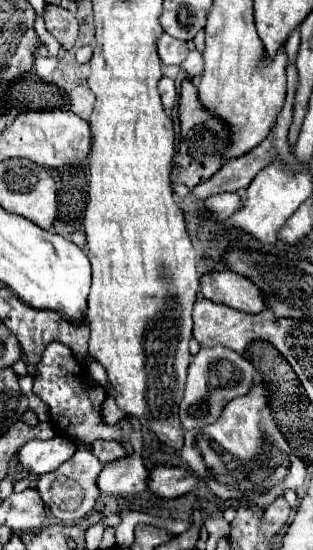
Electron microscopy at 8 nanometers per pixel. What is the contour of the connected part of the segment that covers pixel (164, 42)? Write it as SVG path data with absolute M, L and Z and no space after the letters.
M164 33L158 39L158 55L164 65L180 65L184 61L184 57L188 57L188 43L178 41L178 39L170 37L168 33Z

